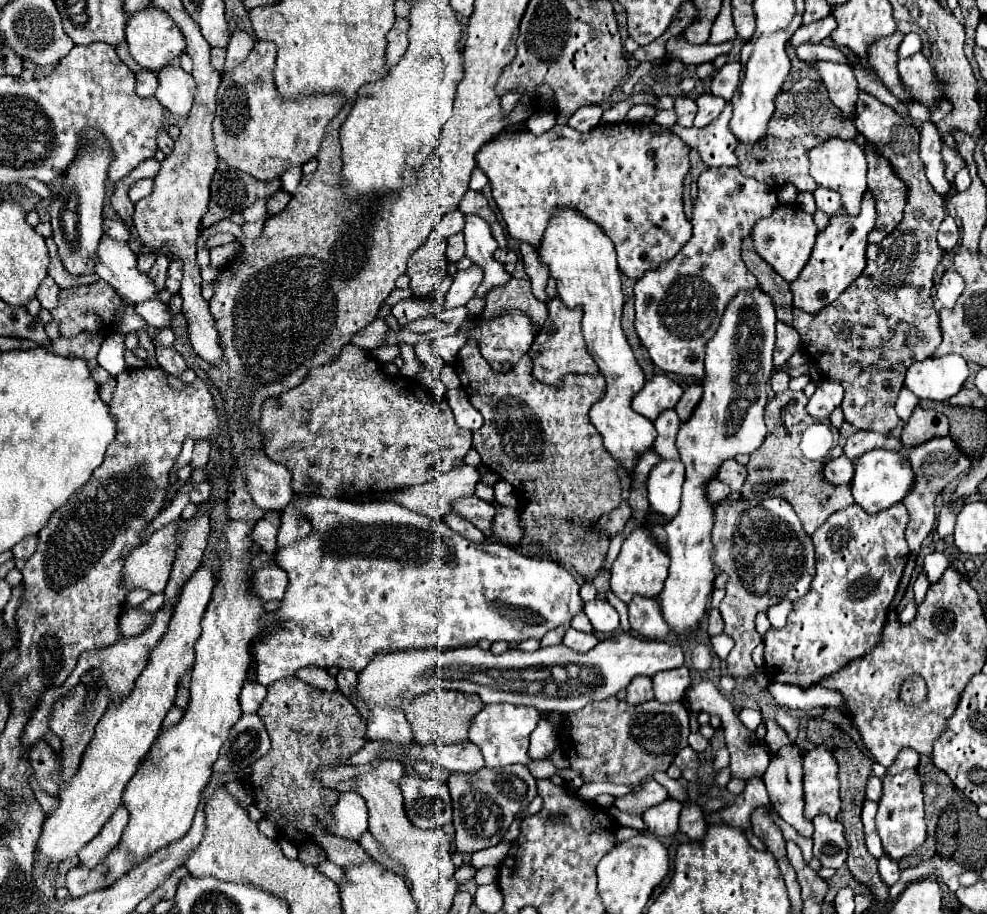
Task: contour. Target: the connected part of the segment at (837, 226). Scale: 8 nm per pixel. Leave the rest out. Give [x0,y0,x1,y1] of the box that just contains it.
[791,189,877,313]

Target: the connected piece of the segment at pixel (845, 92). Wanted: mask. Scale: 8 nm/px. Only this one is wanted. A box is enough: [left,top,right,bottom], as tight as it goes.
[811,61,859,125]

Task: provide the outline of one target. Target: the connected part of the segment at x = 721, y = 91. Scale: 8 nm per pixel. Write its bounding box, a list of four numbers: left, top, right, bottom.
[711,63,741,101]

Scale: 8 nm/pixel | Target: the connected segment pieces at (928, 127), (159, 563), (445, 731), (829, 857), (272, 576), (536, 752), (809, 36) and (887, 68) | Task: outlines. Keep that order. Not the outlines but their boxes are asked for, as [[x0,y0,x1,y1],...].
[[919,123,951,197],[121,521,177,593],[405,691,483,745],[813,815,847,869],[249,563,289,601],[529,717,559,759],[789,15,837,47],[869,33,915,103]]

